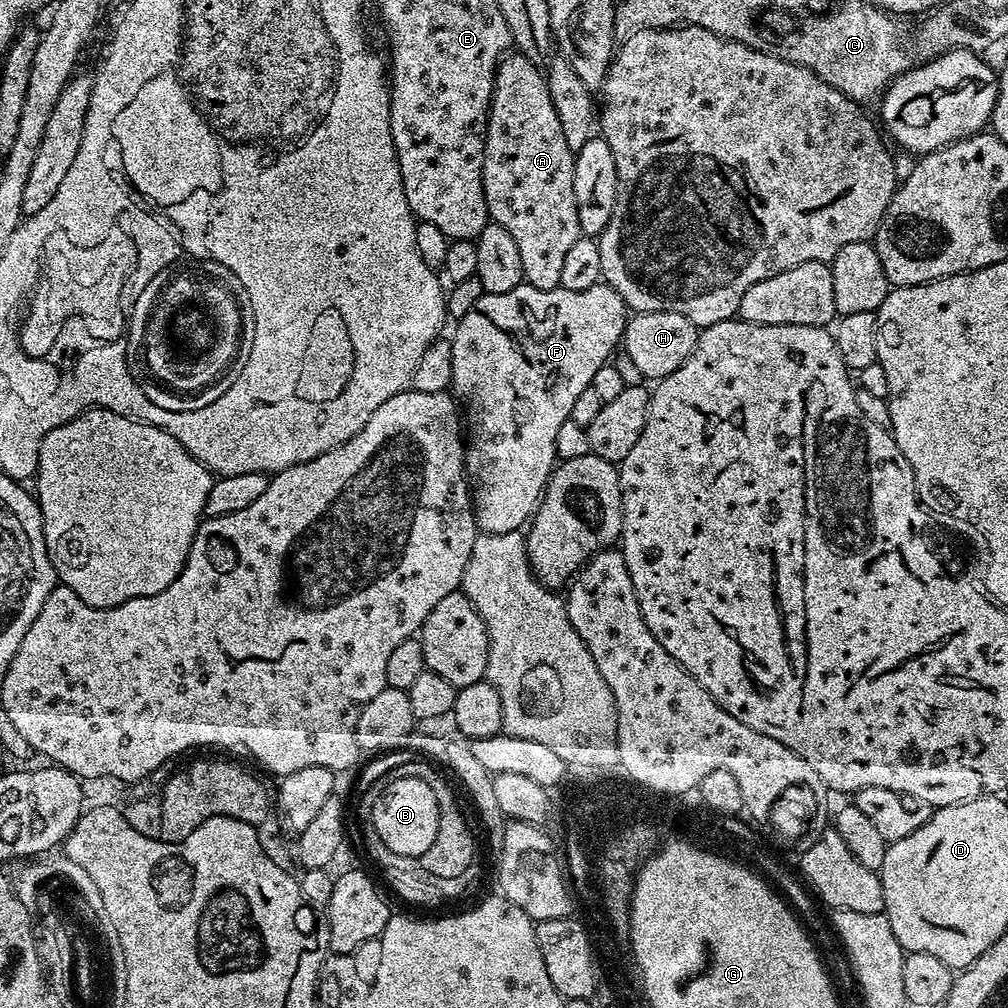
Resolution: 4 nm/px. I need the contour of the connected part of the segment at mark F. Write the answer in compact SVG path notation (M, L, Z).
M525 282L506 294L485 292L484 296L478 298L476 305L461 320L455 321L456 333L451 333L450 336L454 350L454 378L451 391L462 405L462 412L466 417L464 468L468 472L468 482L472 494L472 512L476 515L476 527L483 535L518 532L531 521L536 505L540 503L544 488L548 484L549 478L552 477L554 465L557 463L554 438L558 435L558 429L562 426L562 422L570 419L578 394L582 394L582 390L592 387L594 374L598 374L598 370L602 370L602 366L613 359L612 351L615 348L617 351L621 347L624 327L628 325L629 319L629 308L624 305L622 298L609 284L601 282L581 292L561 287L547 292L546 290L538 290Z

